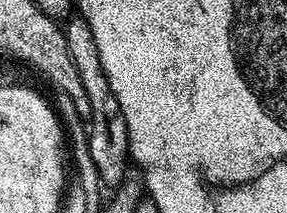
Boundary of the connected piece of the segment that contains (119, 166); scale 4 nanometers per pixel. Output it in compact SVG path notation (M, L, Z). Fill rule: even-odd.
M81 16L71 17L65 23L64 33L68 52L72 56L72 64L76 64L80 84L84 84L84 92L90 105L88 135L95 175L110 182L109 184L117 183L127 173L126 162L131 161L130 137L126 121L120 112L120 104L108 84L108 76L104 76L104 64L100 64L100 48L96 48L96 36L92 36L92 28Z

